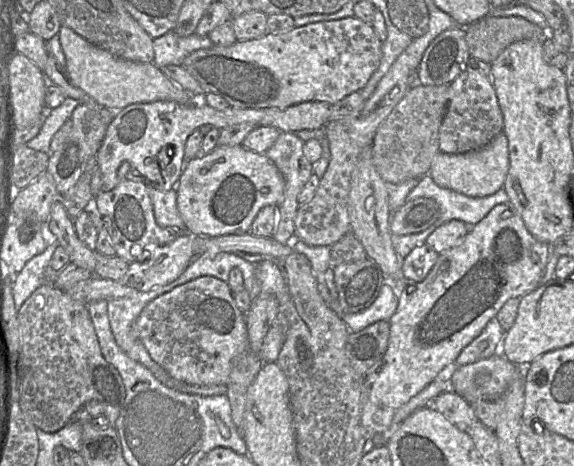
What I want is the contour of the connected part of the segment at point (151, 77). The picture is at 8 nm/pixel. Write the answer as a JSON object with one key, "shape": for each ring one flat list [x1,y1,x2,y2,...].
{"shape":[[61,26,57,34,72,82,102,107,121,110,134,103,175,101,182,105,193,105,198,102,198,98,166,77,153,62,133,62,115,57,66,26]]}

